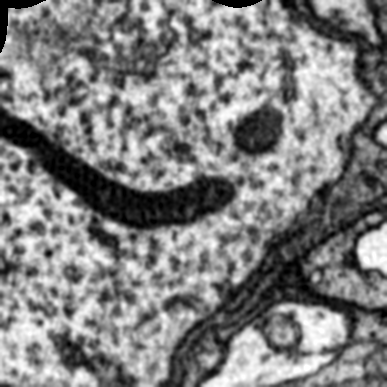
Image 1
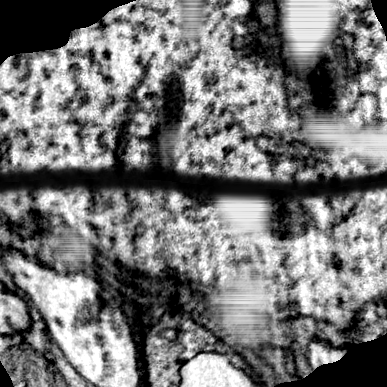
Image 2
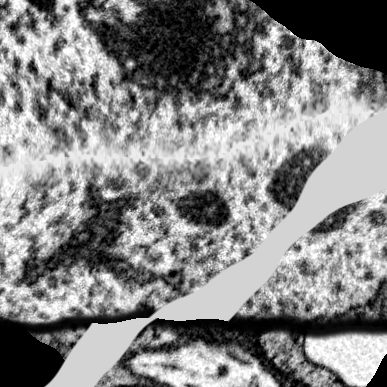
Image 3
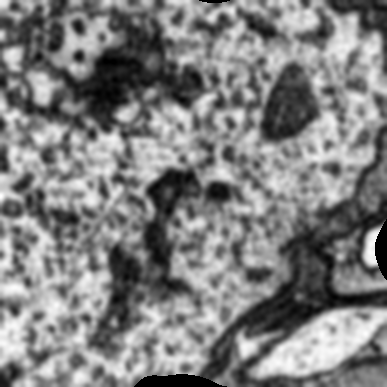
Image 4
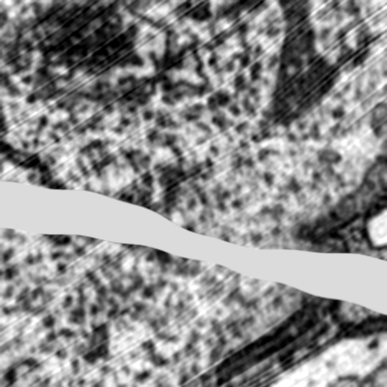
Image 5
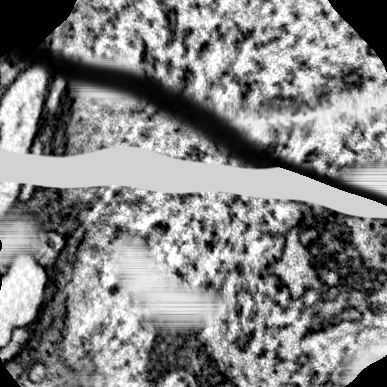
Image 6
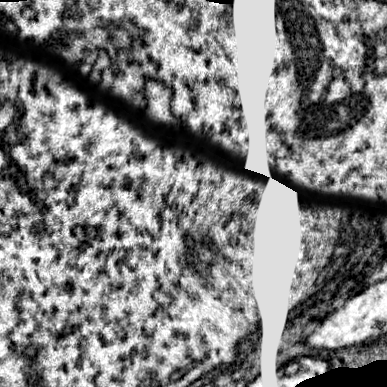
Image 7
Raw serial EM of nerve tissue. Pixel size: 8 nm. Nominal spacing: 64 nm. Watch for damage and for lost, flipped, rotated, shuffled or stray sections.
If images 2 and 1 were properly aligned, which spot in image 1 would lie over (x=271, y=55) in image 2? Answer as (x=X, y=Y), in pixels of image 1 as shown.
(x=72, y=67)

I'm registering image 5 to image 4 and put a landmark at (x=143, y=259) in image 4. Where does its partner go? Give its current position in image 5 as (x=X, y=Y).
(x=141, y=275)

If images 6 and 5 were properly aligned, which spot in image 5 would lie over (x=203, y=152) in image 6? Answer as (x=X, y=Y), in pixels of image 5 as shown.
(x=215, y=188)

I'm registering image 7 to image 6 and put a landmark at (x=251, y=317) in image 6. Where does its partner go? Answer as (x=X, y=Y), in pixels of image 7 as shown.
(x=212, y=98)

